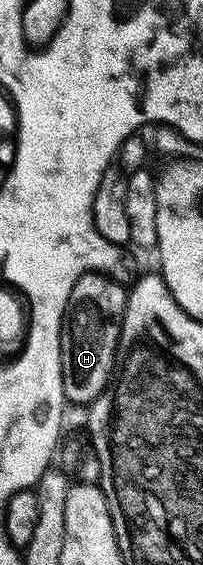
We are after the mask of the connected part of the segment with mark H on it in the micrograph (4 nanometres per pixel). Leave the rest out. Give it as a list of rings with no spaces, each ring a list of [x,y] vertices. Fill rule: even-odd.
[[[103,272],[83,274],[70,292],[60,329],[60,363],[64,396],[69,403],[90,404],[108,385],[116,365],[116,345],[128,295],[115,277]]]

